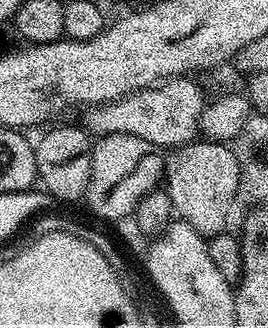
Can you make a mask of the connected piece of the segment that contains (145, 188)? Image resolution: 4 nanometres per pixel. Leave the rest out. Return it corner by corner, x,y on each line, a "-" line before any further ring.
105,135
97,138
92,145
86,204
100,219
124,219
127,215
129,218
138,201
161,186
165,162
165,152
150,145
150,141
142,141
142,137

